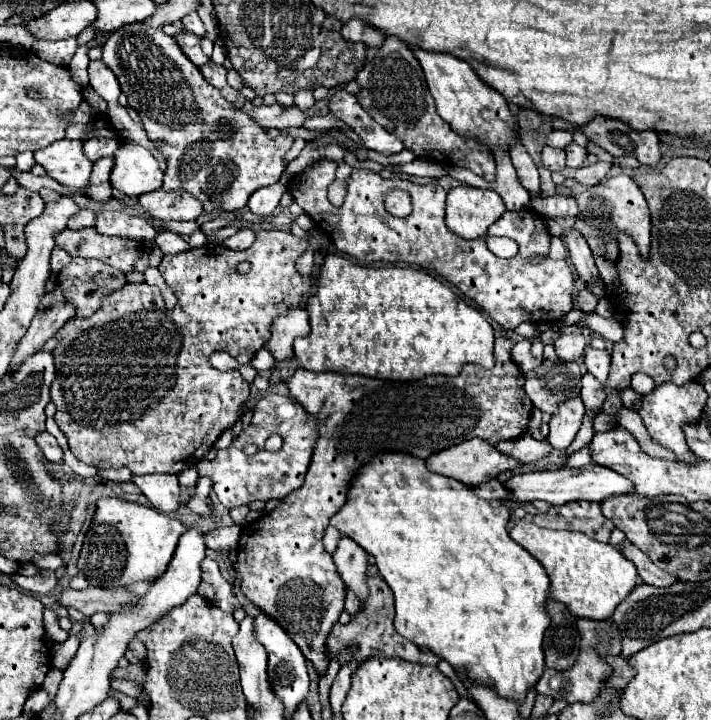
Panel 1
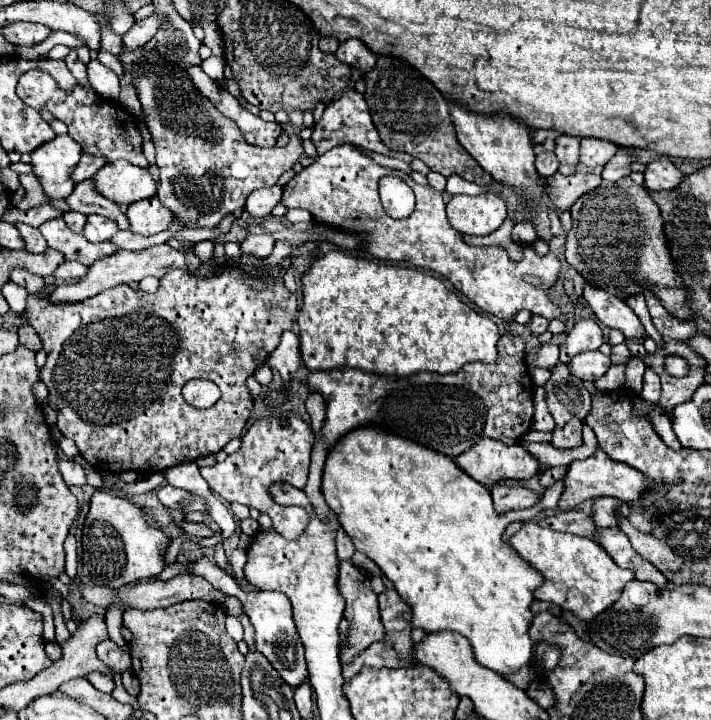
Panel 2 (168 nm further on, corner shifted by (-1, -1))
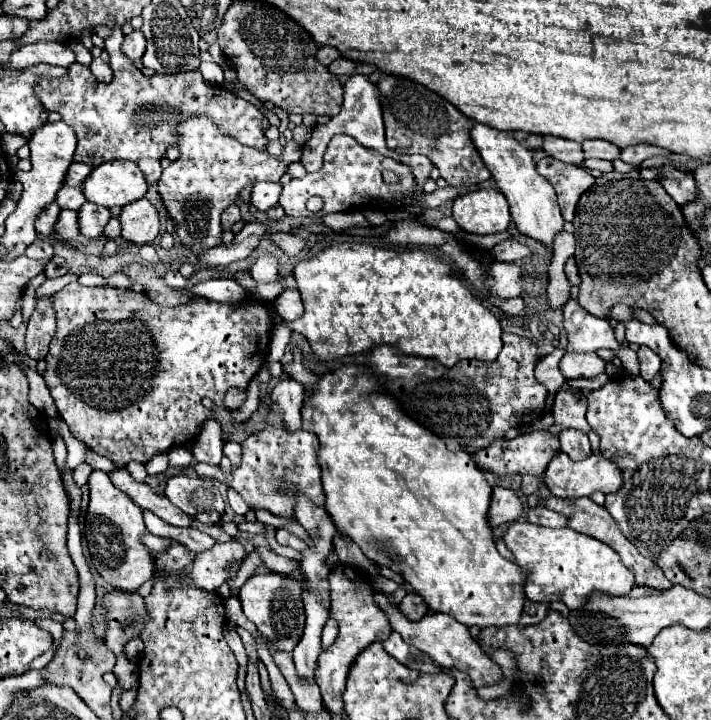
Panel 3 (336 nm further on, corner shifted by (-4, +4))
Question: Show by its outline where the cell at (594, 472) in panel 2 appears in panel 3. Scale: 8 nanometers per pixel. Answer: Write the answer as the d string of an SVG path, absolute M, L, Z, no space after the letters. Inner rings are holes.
M559 451L547 467L545 485L555 497L577 499L577 497L587 497L595 491L603 491L603 493L619 491L619 485L623 485L623 473L619 473L619 469L615 469L615 463L607 461L607 457L603 457L599 451L587 455L587 459L583 459L583 461L571 461L571 457L567 457L567 453Z

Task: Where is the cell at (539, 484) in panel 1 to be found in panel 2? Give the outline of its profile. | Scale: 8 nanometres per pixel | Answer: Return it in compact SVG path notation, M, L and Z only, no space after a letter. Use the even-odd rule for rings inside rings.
M496 484L492 488L492 498L498 514L506 514L510 510L524 510L534 506L534 502L538 502L538 496L532 490L506 486L506 484Z

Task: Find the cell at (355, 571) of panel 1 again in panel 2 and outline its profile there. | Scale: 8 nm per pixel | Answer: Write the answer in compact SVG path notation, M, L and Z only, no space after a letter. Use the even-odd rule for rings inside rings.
M350 560L338 562L338 590L342 598L346 600L346 610L344 618L350 622L346 644L340 650L340 662L350 664L362 650L366 650L372 642L378 642L384 638L384 626L380 620L380 610L378 610L378 596L370 588L370 576L366 576L360 568L356 568Z

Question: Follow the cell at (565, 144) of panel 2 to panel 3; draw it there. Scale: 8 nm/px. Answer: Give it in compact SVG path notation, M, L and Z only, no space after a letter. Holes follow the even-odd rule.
M547 135L543 137L543 151L563 163L571 163L571 165L581 165L583 163L583 149L581 143L571 141L571 139L563 139L563 137L553 137Z

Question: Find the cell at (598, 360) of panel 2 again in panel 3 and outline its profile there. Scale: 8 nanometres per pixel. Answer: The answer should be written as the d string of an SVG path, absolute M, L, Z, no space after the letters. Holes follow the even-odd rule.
M565 353L559 367L565 379L583 379L605 373L605 359L597 353Z

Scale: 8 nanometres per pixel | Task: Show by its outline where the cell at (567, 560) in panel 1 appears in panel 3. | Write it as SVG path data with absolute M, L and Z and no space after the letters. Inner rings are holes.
M515 521L503 539L515 555L515 563L529 575L525 595L531 601L563 601L573 611L581 609L595 591L607 595L627 595L635 585L633 573L621 563L619 555L609 545L569 527L551 529L529 521Z

